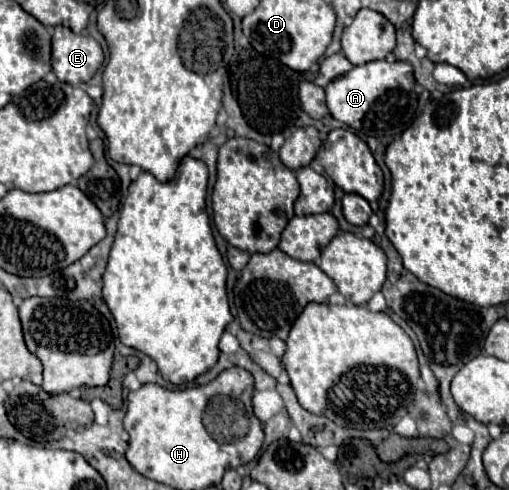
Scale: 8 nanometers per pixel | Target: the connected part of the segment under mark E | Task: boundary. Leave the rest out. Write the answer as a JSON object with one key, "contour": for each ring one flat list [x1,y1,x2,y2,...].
{"contour":[[57,26,53,34,51,62,53,72,61,82,77,86,89,82,101,68,103,50,95,38,75,34,67,26]]}

